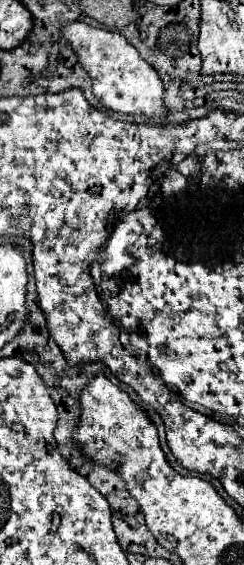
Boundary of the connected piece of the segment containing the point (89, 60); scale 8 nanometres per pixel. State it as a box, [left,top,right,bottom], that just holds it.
[62,22,162,116]

